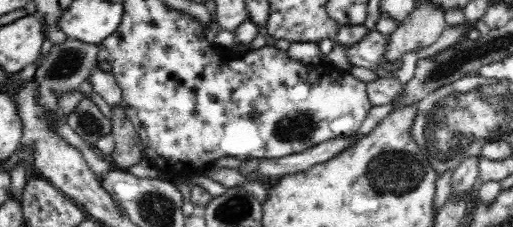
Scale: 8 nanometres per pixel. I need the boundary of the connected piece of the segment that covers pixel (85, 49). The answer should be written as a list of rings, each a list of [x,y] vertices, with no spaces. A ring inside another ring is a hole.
[[[65,39],[60,43],[53,43],[47,55],[39,62],[39,66],[34,74],[34,84],[36,84],[36,101],[42,106],[44,117],[48,128],[54,134],[59,133],[59,120],[63,118],[63,110],[59,106],[59,100],[63,94],[77,92],[83,86],[83,82],[90,82],[91,74],[98,66],[99,49],[101,45],[86,43],[77,39]]]

